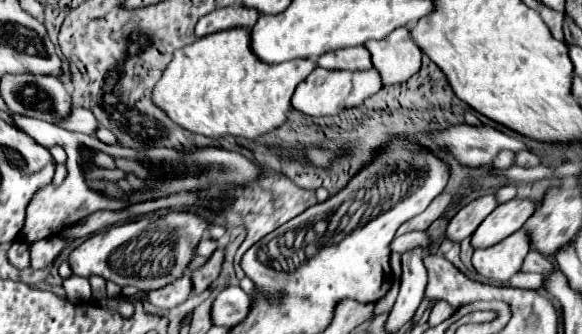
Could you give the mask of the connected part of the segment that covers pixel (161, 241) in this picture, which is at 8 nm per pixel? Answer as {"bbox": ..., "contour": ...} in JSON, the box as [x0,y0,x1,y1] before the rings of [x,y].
{"bbox":[69,211,207,291],"contour":[[[169,211],[157,219],[155,213],[135,217],[123,225],[109,227],[85,239],[69,257],[69,265],[77,275],[99,275],[117,285],[135,285],[141,291],[153,291],[183,277],[195,253],[195,245],[205,235],[207,221],[191,211]]]}

